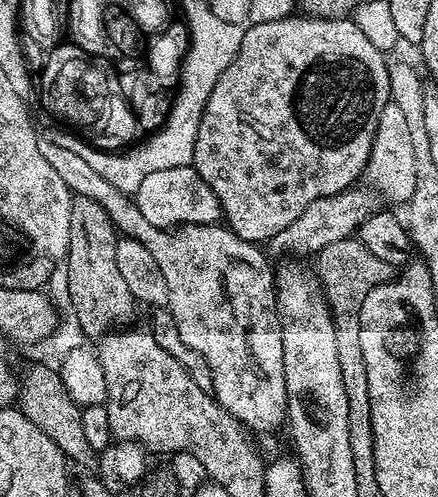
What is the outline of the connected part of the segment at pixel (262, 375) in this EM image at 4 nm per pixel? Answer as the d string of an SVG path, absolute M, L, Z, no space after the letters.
M41 140L40 150L46 158L46 163L54 167L55 173L61 177L62 183L66 183L71 193L76 197L94 199L94 203L98 203L102 211L110 215L117 234L134 238L150 251L150 255L154 255L154 263L158 263L158 268L166 279L168 292L166 308L174 315L174 323L178 323L182 343L186 343L186 347L198 351L198 355L206 359L212 372L211 393L216 402L253 434L272 433L279 425L281 428L288 415L282 327L280 315L276 311L276 278L273 266L271 264L268 266L269 258L265 250L259 244L234 235L232 229L220 223L159 229L154 223L150 223L150 219L146 219L146 215L142 215L142 211L138 211L135 200L129 194L118 191L114 183L102 179L102 175L98 175L98 171L94 171L94 167L90 167L86 159L78 159L74 151L66 151L66 147L62 147L59 140Z

